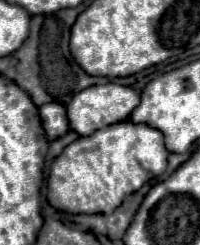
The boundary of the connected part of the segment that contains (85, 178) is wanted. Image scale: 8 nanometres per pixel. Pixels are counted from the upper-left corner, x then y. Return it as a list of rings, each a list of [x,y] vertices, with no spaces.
[[[130,120],[110,124],[86,138],[78,138],[70,146],[66,146],[64,152],[54,160],[48,176],[48,202],[52,208],[70,214],[110,214],[122,204],[124,196],[140,190],[142,184],[150,178],[164,174],[166,158],[168,152],[164,146],[162,132],[146,124],[132,124]]]

